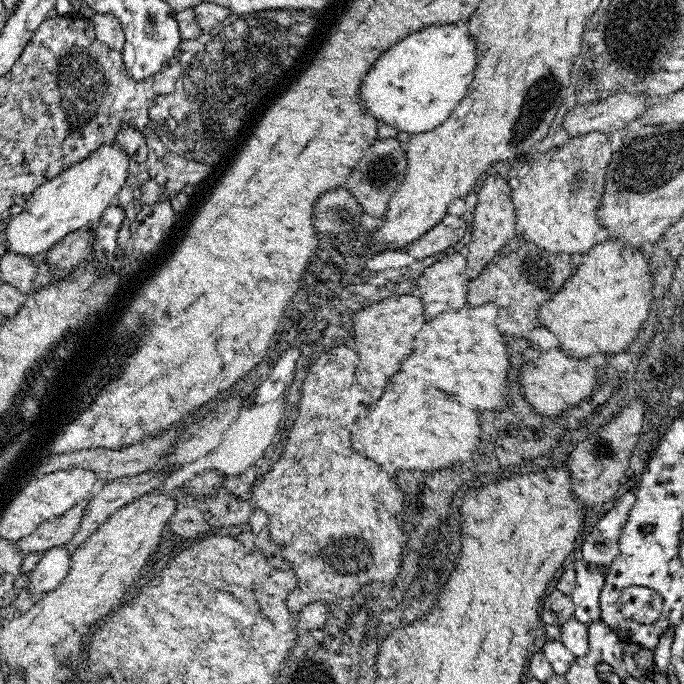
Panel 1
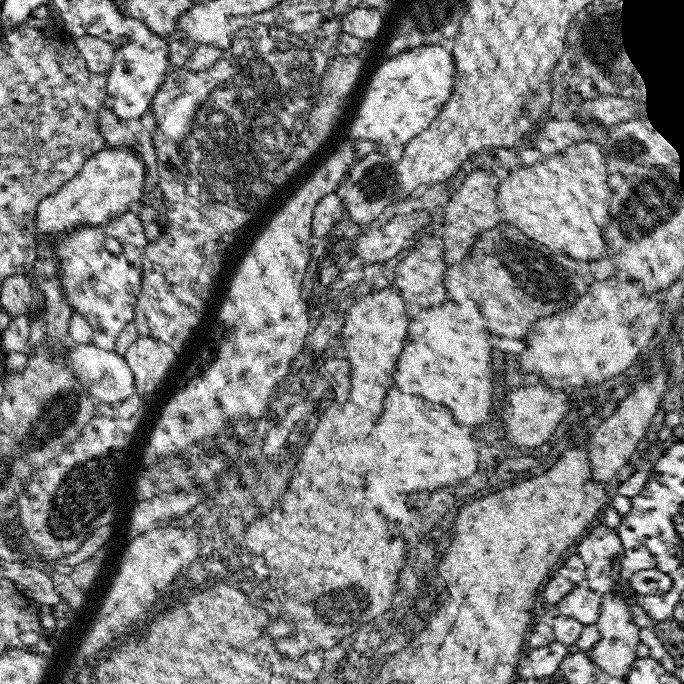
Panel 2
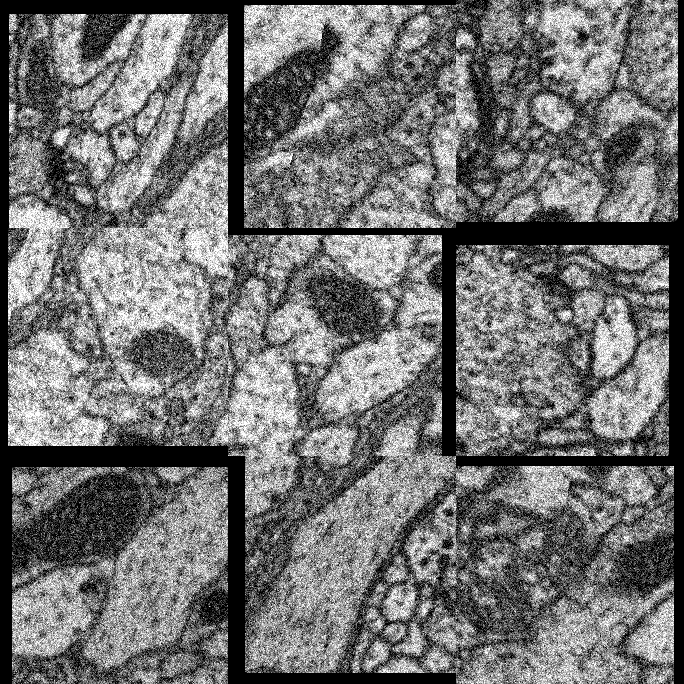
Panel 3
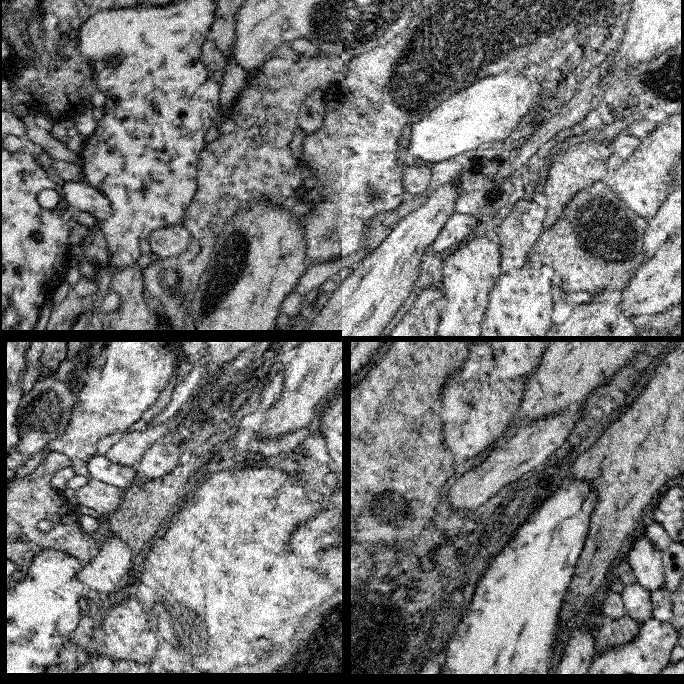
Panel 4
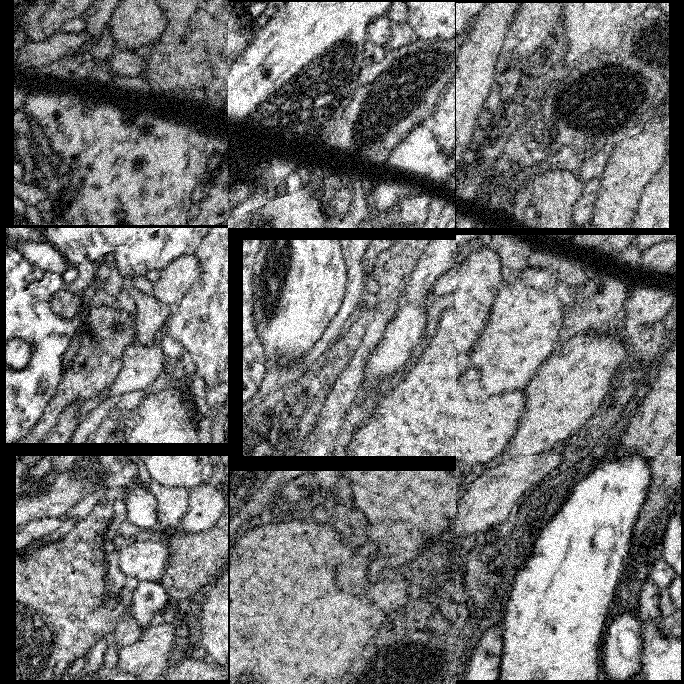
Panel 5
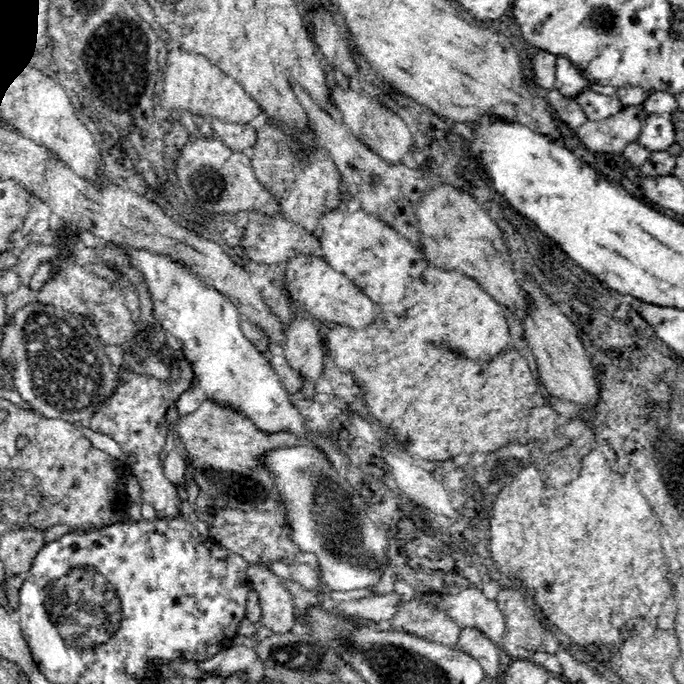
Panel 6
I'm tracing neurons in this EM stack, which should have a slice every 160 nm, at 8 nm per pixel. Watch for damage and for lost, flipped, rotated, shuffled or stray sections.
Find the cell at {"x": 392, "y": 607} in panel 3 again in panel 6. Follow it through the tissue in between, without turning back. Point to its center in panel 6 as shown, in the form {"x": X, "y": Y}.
{"x": 611, "y": 135}

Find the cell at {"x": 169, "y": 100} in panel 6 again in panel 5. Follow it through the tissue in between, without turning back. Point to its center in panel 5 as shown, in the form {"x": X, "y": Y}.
{"x": 633, "y": 162}

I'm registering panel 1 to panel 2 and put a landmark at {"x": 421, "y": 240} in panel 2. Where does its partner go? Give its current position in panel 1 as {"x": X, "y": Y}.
{"x": 438, "y": 249}

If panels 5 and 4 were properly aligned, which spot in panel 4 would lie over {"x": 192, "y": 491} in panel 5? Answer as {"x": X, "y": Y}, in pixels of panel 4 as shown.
{"x": 137, "y": 438}

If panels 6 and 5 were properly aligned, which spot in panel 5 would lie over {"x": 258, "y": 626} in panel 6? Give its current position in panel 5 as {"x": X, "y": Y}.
{"x": 129, "y": 271}

